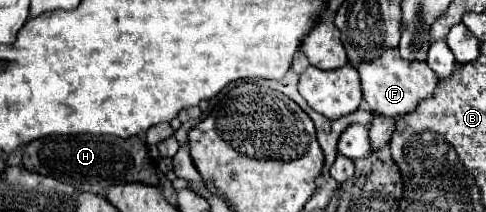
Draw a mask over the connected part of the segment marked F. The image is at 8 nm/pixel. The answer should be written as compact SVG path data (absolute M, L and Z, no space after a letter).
M387 49L379 59L359 65L357 71L361 75L363 99L367 101L369 109L391 119L399 119L415 111L423 99L433 97L435 85L439 81L425 61L405 61L399 55L399 49Z

